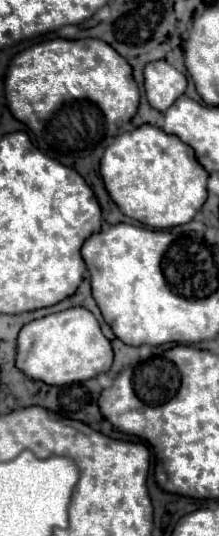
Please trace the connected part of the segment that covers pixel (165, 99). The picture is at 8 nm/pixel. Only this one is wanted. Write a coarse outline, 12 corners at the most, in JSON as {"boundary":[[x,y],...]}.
{"boundary":[[166,61],[144,67],[146,99],[166,111],[186,77]]}

